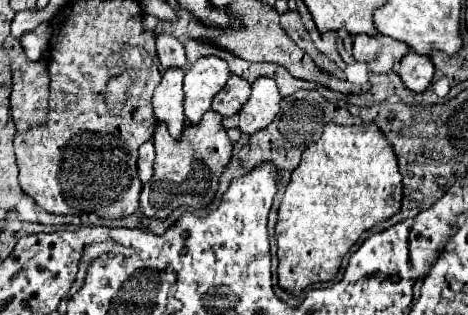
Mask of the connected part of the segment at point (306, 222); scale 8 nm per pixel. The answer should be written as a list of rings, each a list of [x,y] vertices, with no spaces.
[[[328,123],[322,137],[302,153],[300,165],[278,209],[278,283],[290,293],[300,293],[312,283],[336,277],[344,255],[364,231],[396,215],[402,207],[402,173],[392,143],[376,123]]]

